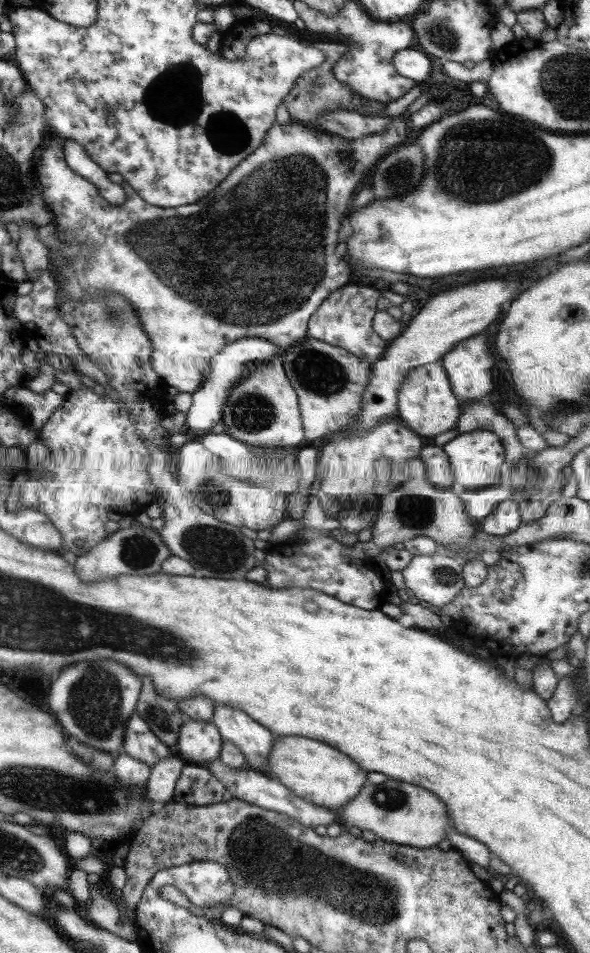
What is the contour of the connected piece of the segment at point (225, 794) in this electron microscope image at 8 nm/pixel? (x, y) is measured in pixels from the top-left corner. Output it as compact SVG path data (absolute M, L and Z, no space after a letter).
M186 764L175 786L174 803L209 805L226 802L233 796L204 767Z

